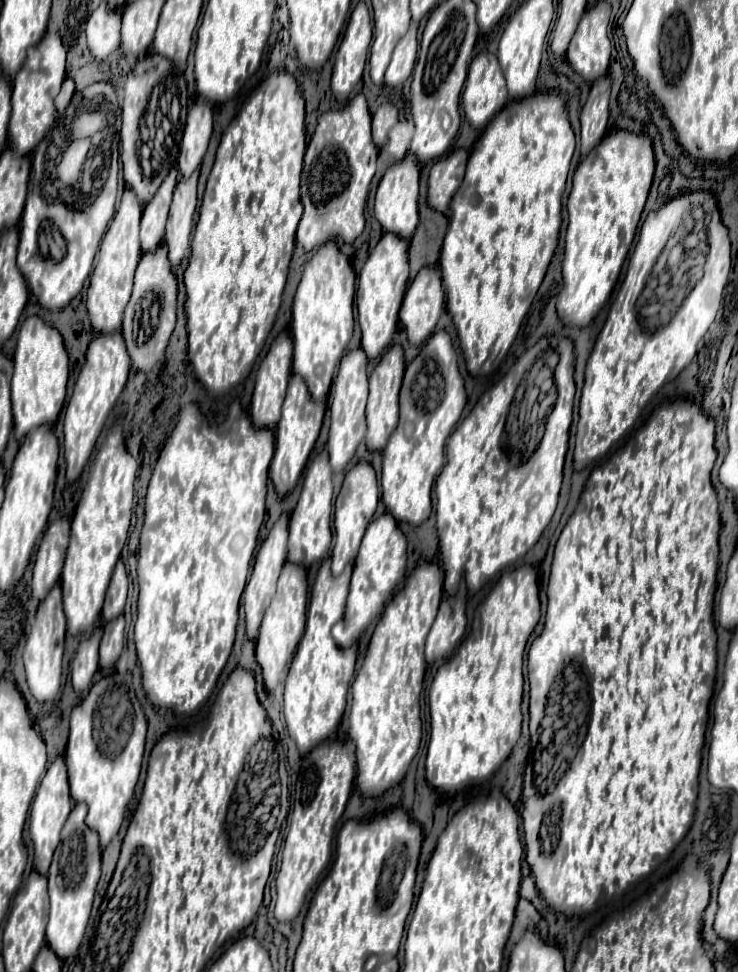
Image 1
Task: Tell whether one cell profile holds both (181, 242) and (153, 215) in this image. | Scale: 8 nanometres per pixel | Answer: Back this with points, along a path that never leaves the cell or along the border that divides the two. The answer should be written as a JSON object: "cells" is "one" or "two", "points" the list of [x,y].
{"cells":"two","points":[[164,242],[168,214],[173,200],[174,190],[177,186],[179,179]]}

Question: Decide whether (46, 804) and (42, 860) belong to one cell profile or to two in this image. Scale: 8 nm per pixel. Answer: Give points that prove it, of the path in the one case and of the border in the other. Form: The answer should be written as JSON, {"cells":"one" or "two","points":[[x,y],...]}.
{"cells":"one","points":[[37,825]]}

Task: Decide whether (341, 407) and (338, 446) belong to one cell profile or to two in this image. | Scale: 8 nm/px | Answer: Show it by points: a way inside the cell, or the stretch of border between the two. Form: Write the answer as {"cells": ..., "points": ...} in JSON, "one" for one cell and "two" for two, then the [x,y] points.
{"cells":"one","points":[[336,426]]}

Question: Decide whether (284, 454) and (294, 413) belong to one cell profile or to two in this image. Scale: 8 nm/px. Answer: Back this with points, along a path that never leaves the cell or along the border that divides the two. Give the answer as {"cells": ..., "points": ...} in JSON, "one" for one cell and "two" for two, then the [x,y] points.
{"cells":"one","points":[[293,427]]}

